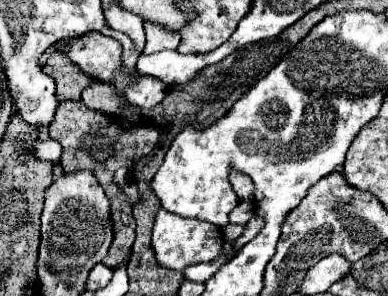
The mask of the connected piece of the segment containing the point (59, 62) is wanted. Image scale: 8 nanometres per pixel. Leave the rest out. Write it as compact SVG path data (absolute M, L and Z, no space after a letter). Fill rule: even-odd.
M57 48L49 56L47 64L43 66L43 72L55 80L55 90L57 90L59 102L81 100L81 92L93 82L93 78L85 76L85 72L81 72L77 68L77 64L73 64L65 56L63 48Z

